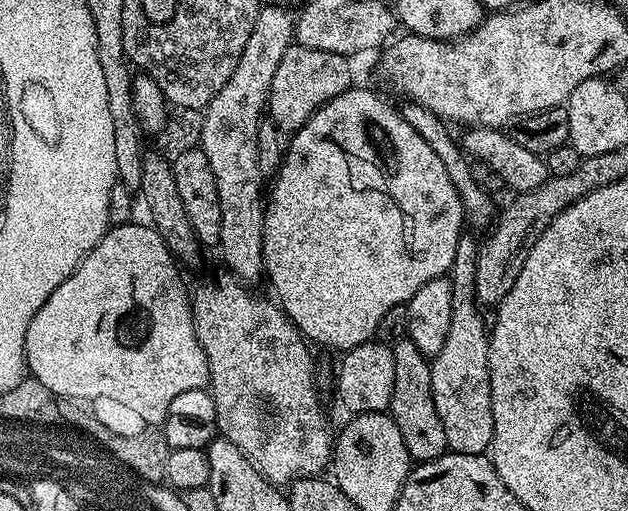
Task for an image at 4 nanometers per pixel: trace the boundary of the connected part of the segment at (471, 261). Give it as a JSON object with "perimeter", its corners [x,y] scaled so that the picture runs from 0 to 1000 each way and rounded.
{"perimeter":[[[739,454],[728,470],[726,501],[721,505],[721,521],[713,534],[713,546],[720,560],[720,618],[721,638],[717,640],[713,669],[707,673],[707,685],[697,697],[686,703],[685,730],[688,732],[688,767],[694,787],[694,802],[701,810],[701,826],[707,826],[707,857],[715,883],[732,888],[769,890],[779,879],[787,847],[783,826],[783,771],[780,748],[780,718],[777,716],[779,659],[777,646],[766,618],[756,579],[756,540],[761,517],[764,474],[761,466]]]}

